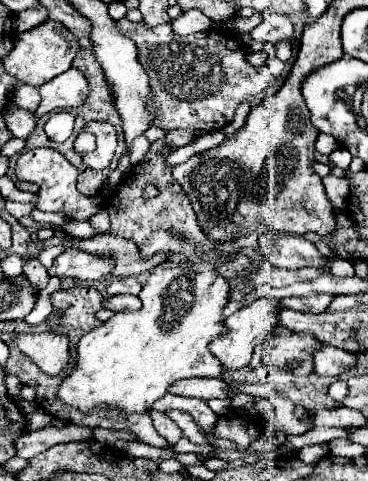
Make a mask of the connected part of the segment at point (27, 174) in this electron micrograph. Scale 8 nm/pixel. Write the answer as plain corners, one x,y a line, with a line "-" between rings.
34,148
28,152
22,152
16,162
16,176
20,180
36,182
40,186
38,190
38,208
42,212
56,212
66,214
70,220
88,220
102,208
102,198
86,198
86,194
80,194
76,188
76,176
78,170
68,160
60,156
60,152
52,148

